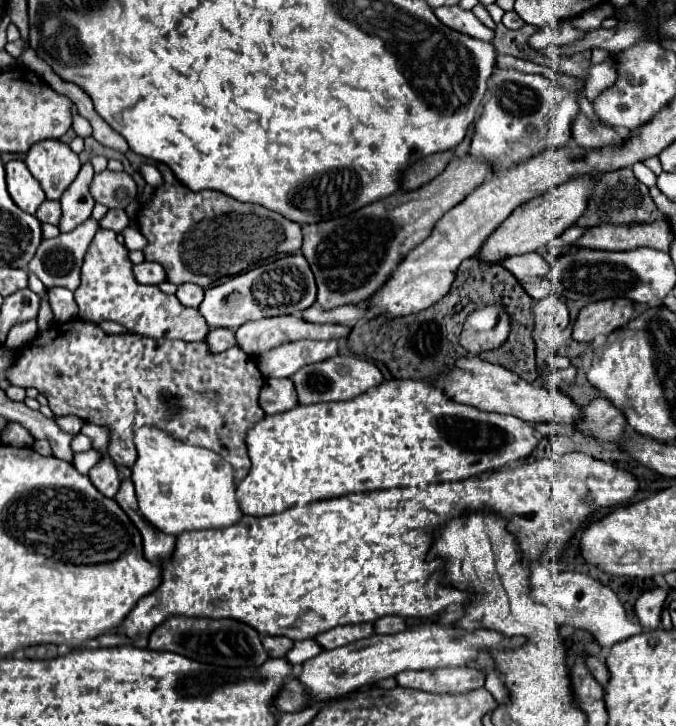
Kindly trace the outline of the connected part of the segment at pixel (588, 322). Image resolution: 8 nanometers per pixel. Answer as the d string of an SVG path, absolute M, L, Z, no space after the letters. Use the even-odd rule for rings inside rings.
M605 299L583 307L573 323L573 339L579 343L595 341L599 335L609 335L621 329L635 317L629 299Z

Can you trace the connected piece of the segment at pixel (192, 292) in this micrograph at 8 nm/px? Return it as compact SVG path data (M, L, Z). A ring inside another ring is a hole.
M183 283L177 287L177 299L181 305L185 307L199 307L201 301L203 301L203 289L197 287L197 285L191 285L191 283Z

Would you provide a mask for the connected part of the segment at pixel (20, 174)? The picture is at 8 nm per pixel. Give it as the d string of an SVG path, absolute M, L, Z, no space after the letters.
M9 161L5 165L7 171L7 191L17 207L25 213L35 213L39 205L45 201L45 193L37 179L29 173L23 161Z

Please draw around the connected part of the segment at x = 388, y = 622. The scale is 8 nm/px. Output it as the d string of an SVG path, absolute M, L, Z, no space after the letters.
M387 615L377 619L373 627L375 627L375 633L401 633L405 629L405 621L397 615Z

